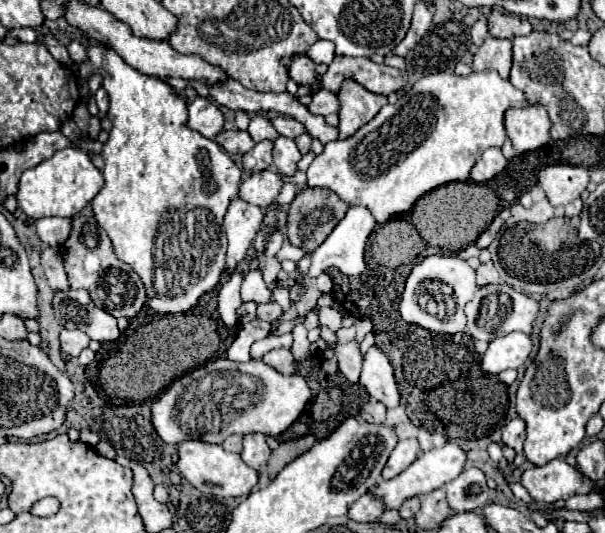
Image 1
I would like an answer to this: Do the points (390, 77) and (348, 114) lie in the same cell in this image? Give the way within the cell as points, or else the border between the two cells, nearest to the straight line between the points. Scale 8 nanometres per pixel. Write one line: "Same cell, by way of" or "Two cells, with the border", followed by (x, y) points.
Two cells, with the border (337, 94), (345, 80), (354, 80), (369, 92), (388, 96)

